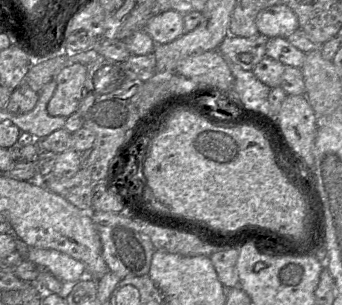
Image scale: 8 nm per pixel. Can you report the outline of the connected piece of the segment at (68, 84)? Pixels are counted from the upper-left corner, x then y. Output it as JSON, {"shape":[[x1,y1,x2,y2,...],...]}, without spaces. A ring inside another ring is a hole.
{"shape":[[74,63,70,66,63,68,52,80,55,80,57,87,55,92,48,102,47,112,53,117,69,117,71,114,78,110,78,107,83,99,83,87,87,75,87,66]]}

